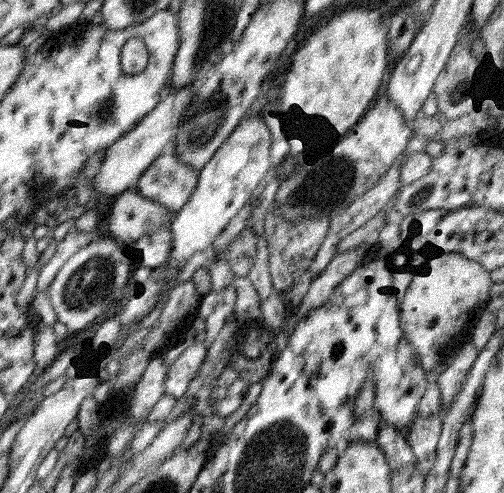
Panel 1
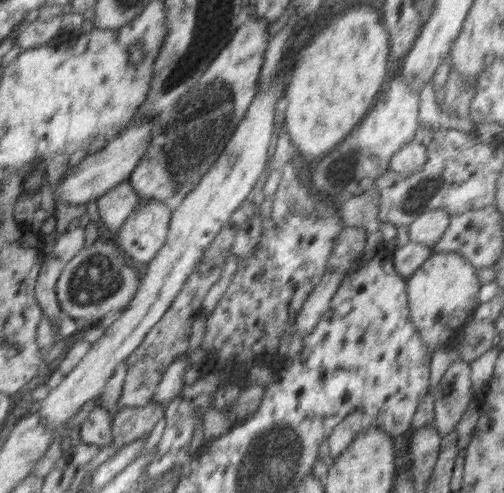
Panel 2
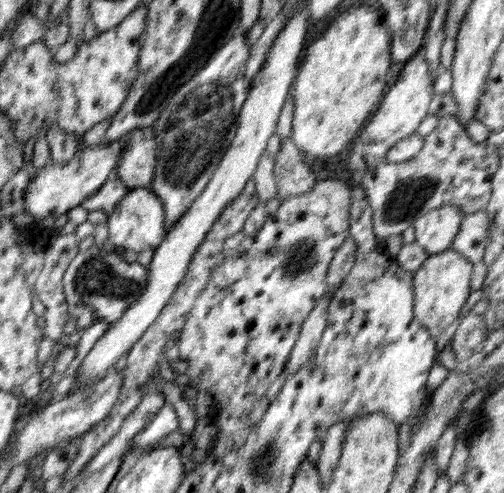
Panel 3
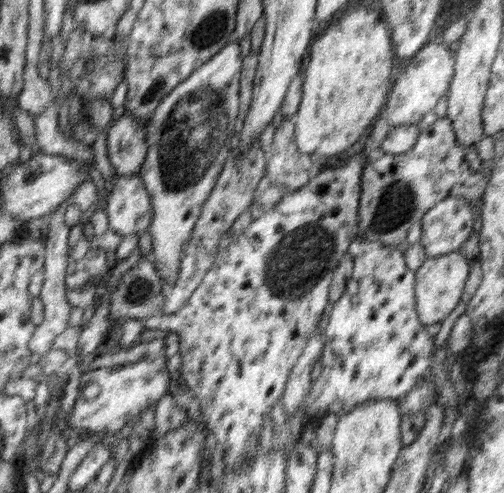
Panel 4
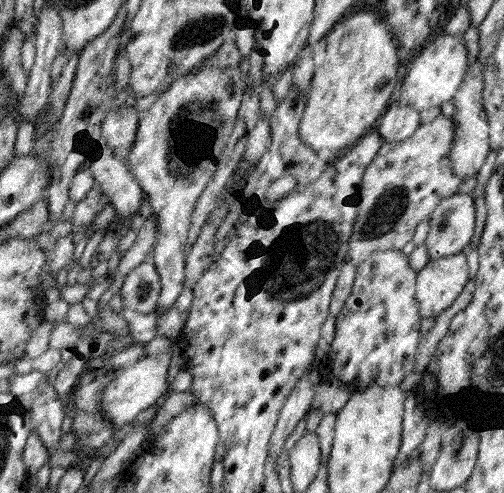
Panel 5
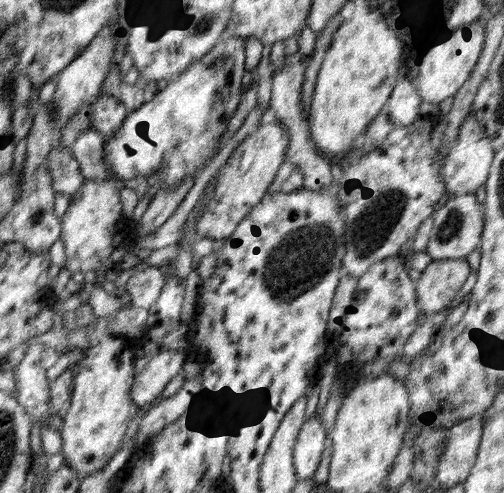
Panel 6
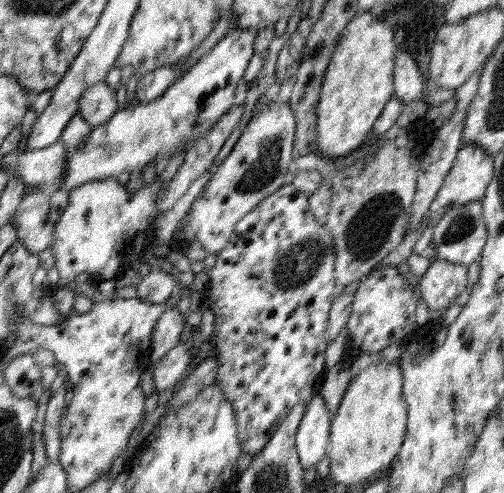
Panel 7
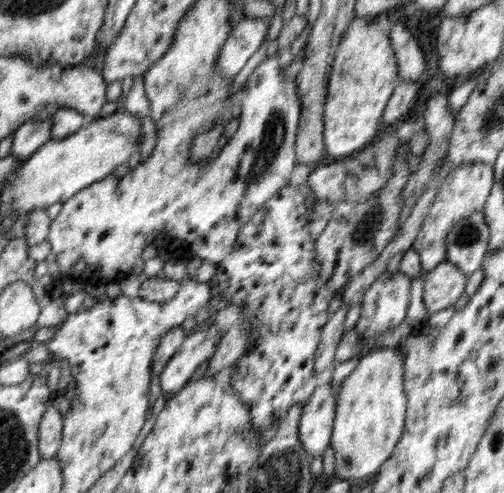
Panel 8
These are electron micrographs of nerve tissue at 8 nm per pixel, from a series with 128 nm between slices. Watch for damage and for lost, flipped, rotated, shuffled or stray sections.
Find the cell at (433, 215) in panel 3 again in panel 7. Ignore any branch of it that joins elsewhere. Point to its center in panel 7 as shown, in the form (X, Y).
(459, 236)

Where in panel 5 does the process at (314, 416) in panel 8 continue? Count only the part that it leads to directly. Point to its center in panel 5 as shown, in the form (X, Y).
(305, 458)

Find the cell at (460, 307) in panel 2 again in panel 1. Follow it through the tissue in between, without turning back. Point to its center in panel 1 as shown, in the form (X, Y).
(447, 298)

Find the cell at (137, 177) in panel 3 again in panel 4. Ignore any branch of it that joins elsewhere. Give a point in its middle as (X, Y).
(127, 143)

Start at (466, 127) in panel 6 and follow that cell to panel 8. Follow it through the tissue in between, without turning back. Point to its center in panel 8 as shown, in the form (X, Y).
(464, 192)

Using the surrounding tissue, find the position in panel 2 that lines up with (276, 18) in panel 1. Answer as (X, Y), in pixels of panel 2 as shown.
(276, 18)

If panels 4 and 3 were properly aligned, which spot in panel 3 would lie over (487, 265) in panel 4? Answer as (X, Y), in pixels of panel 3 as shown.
(487, 265)

